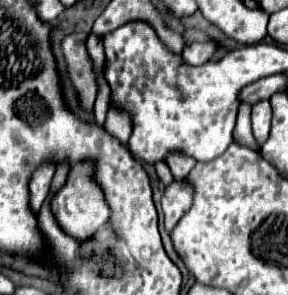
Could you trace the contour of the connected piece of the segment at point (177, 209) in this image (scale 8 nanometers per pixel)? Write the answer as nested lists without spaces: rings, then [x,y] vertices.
[[[173,181],[171,187],[165,189],[161,203],[165,213],[165,229],[167,233],[171,233],[191,205],[191,185],[185,181]]]

